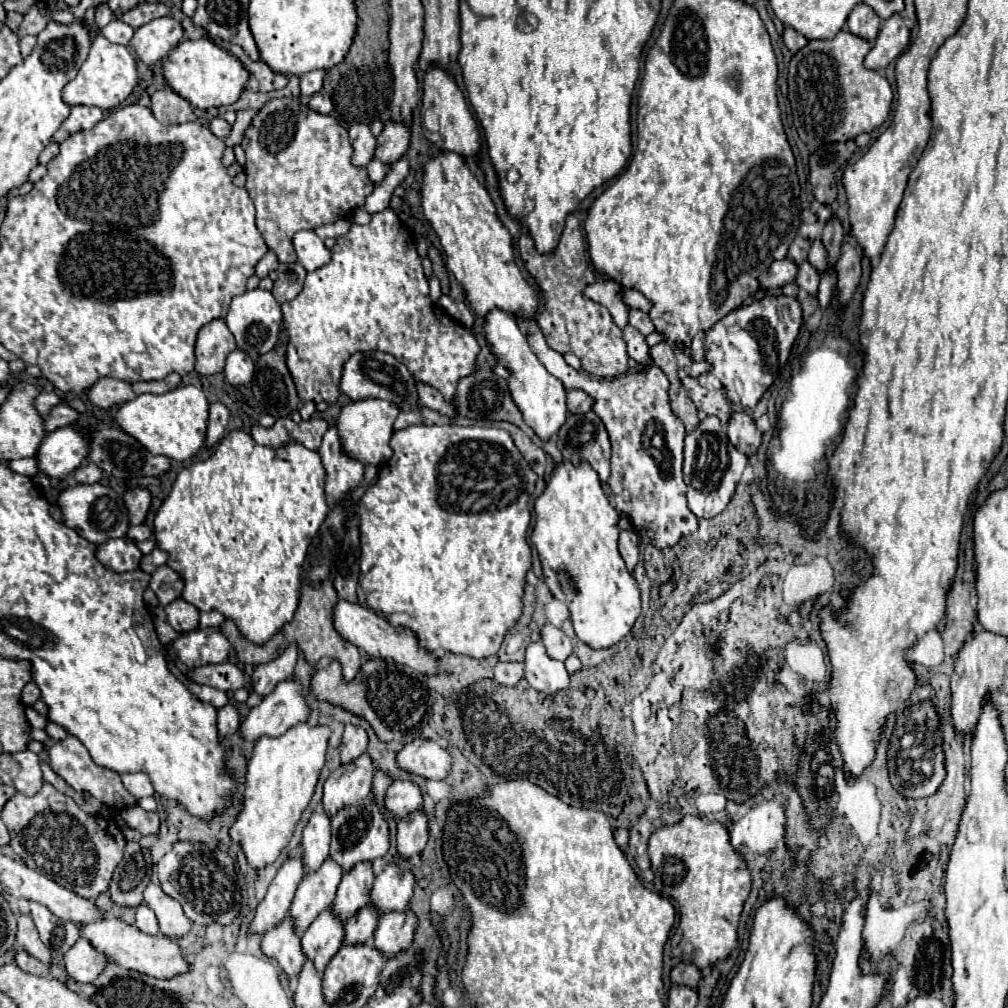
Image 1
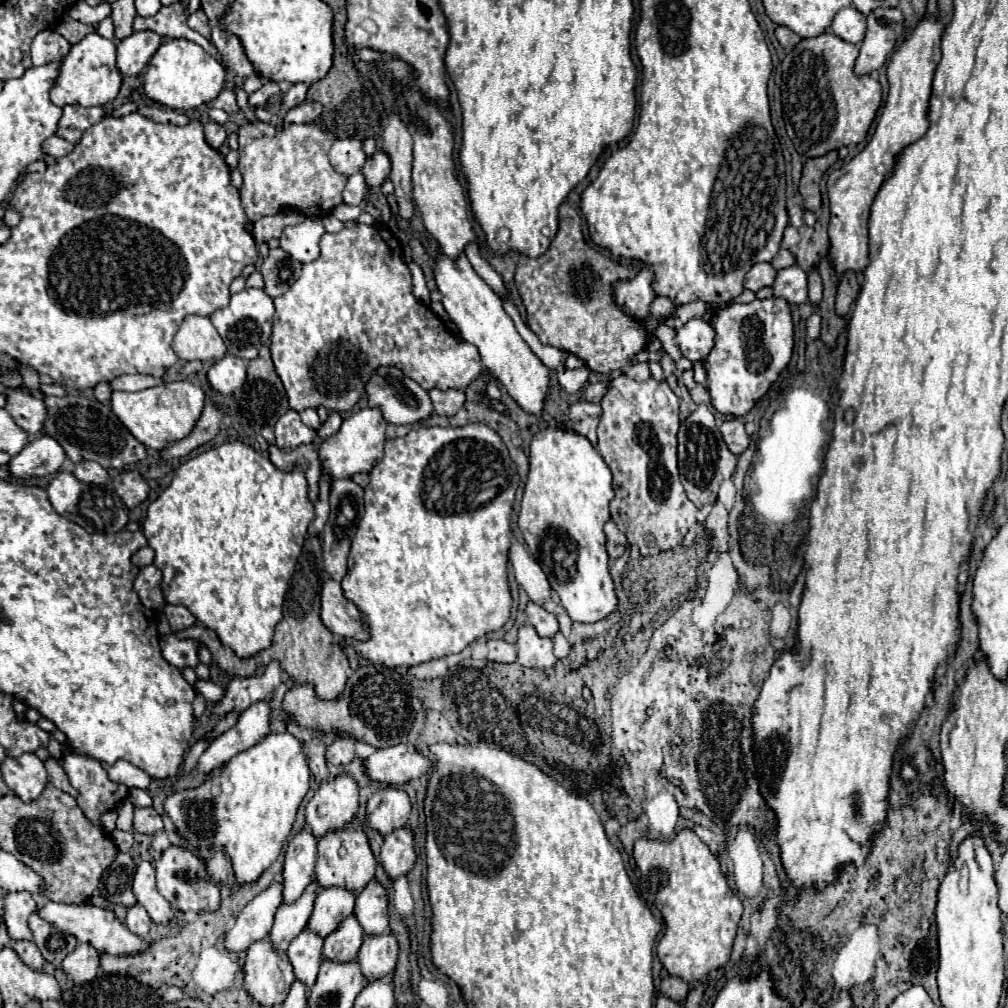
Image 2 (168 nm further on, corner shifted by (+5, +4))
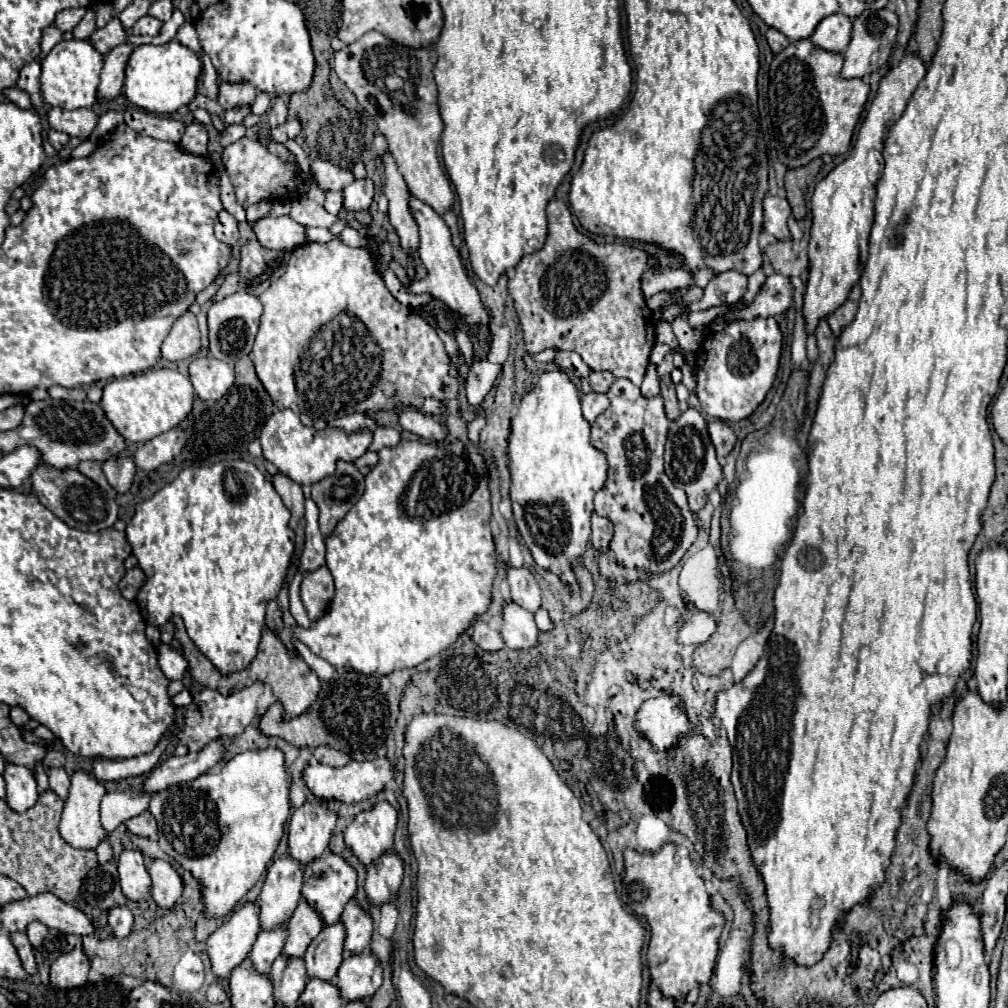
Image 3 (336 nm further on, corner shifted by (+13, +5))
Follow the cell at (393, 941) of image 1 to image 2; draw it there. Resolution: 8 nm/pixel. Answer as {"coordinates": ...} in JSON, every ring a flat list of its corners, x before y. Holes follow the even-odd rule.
{"coordinates":[[392,933,378,937,364,937,364,943,358,951,360,971,368,981,384,979,392,975,398,957,398,943]]}

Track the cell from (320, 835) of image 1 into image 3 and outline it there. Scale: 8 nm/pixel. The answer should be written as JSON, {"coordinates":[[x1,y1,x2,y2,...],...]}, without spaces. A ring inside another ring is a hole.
{"coordinates":[[290,854,274,860,258,898,262,930,272,930,292,916,302,898,302,880,304,866]]}

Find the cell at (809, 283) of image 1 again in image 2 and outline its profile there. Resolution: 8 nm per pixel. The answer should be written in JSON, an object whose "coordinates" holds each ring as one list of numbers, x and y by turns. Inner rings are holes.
{"coordinates":[[798,265,780,269,772,283,774,297,782,297,788,305,800,305,808,301,806,289,806,273]]}

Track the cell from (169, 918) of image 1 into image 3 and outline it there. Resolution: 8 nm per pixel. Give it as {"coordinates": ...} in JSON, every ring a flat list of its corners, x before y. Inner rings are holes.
{"coordinates":[[124,850,118,858,118,878,122,886,122,894,132,900,140,902,150,894,150,876,142,860,140,850]]}

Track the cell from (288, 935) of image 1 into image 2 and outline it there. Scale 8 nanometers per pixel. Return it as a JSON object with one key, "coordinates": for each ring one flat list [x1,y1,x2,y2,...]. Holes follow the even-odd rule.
{"coordinates":[[258,941,248,947,244,989,258,1005,282,1005,292,983,294,973,286,955,276,953,268,941]]}

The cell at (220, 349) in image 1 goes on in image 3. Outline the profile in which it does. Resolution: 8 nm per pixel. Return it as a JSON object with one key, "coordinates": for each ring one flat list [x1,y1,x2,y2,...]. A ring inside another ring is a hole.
{"coordinates":[[186,312,174,322,168,338,164,340,162,358,170,362,180,362,194,356,198,350,200,350,198,322,192,312]]}

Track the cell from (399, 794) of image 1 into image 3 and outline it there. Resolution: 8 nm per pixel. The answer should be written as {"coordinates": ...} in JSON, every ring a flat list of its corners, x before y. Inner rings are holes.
{"coordinates":[[376,802,370,810,356,814,344,830,344,842,364,866,370,866,392,848,396,820,398,812,390,802]]}

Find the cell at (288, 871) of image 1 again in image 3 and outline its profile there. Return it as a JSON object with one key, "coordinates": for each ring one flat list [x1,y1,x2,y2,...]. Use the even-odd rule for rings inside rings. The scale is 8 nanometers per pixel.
{"coordinates":[[246,902,242,904,240,908,236,908,232,912,232,916,208,938,208,946,206,946,206,952,212,960,212,970,216,976,220,978,228,978,232,968,238,966,240,962,244,962,256,942,256,936,260,932,260,910,254,902]]}

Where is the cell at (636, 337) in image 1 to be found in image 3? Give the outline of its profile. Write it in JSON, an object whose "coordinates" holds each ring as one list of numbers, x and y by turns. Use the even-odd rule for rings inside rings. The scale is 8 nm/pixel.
{"coordinates":[[654,362,648,364,648,370,646,370,646,376,644,376,640,390,642,390,642,394,648,394,648,396,660,394,660,382,658,382,658,376,656,376,656,364]]}

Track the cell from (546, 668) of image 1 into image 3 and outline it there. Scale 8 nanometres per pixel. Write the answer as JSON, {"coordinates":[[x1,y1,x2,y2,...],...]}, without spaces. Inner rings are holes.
{"coordinates":[[508,602,504,606,504,626,502,636,508,648,512,650,528,650,538,644,540,630,536,628,534,614,528,610,516,606,514,602]]}

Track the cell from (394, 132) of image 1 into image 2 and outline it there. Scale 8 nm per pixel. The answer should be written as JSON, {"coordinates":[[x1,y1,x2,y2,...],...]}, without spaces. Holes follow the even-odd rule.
{"coordinates":[[376,151,372,157,366,159,366,165,362,169,362,175,366,179,368,189,380,189,386,177,390,175,390,159,384,151]]}

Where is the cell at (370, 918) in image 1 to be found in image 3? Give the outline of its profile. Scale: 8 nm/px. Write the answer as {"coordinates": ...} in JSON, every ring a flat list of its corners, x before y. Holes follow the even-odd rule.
{"coordinates":[[342,922,324,926,304,954,308,976,332,980,344,958,346,928]]}

